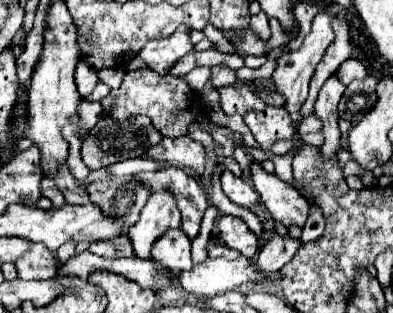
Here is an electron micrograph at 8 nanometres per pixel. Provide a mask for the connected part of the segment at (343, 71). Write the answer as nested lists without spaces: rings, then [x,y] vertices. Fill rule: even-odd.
[[[348,59],[348,61],[344,61],[344,63],[338,67],[336,77],[340,77],[340,81],[342,81],[344,85],[348,85],[348,83],[354,81],[354,79],[364,79],[366,73],[368,73],[368,71],[366,71],[366,67],[364,67],[360,61]]]

